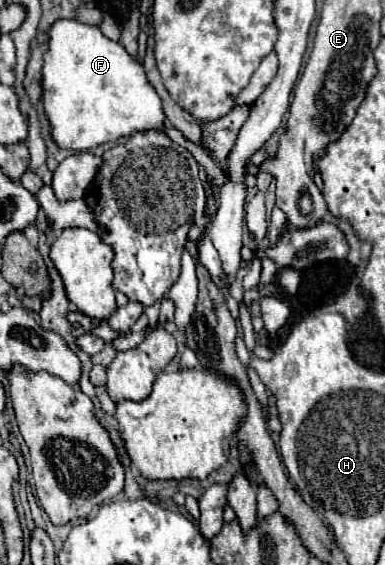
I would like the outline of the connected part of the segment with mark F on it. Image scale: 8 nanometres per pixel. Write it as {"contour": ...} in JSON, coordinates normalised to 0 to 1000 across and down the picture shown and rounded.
{"contour":[[[153,34],[127,51],[127,90],[112,104],[112,182],[148,257],[174,264],[236,264],[262,253],[294,253],[314,242],[335,242],[351,232],[429,232],[423,182],[382,143],[366,108],[340,101],[314,76],[278,69],[257,48]]]}

